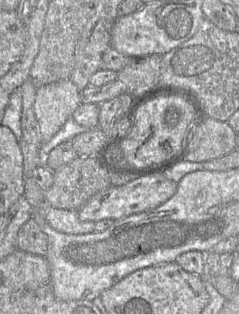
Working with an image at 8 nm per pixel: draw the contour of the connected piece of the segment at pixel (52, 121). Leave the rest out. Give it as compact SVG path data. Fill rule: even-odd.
M69 79L36 89L33 108L39 127L40 145L59 131L81 103L81 91Z

